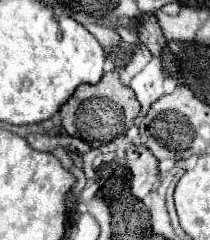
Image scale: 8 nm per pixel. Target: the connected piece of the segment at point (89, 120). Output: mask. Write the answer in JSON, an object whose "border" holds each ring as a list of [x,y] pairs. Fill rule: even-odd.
{"border":[[[105,73],[101,81],[95,85],[85,83],[77,87],[73,97],[65,101],[65,107],[59,111],[59,115],[67,135],[87,141],[91,145],[105,145],[113,141],[117,135],[123,135],[131,127],[133,119],[139,115],[139,109],[141,107],[139,107],[139,101],[135,99],[135,93],[121,83],[119,75]]]}

